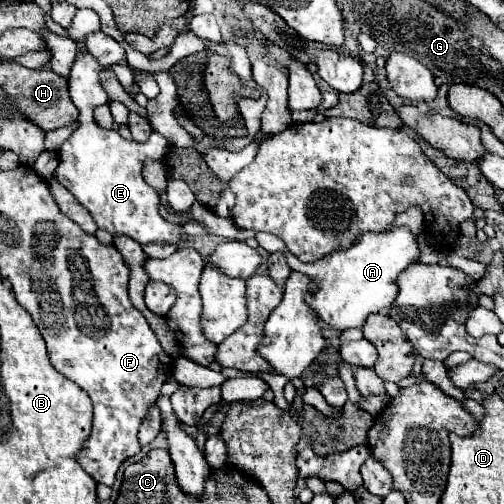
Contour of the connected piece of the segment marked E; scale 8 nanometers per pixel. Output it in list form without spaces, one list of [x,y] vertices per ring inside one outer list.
[[[83,45],[83,49],[75,57],[68,79],[71,100],[81,109],[81,125],[61,145],[59,167],[55,171],[55,177],[91,213],[99,229],[105,229],[111,235],[127,235],[141,245],[161,243],[181,247],[185,241],[183,225],[173,223],[159,213],[159,193],[151,185],[147,185],[147,181],[141,175],[143,163],[149,159],[161,160],[169,143],[159,133],[151,133],[147,143],[139,143],[135,139],[127,141],[119,135],[119,131],[103,129],[95,123],[95,107],[109,102],[108,95],[99,81],[101,69],[103,67],[99,65],[99,61]]]

